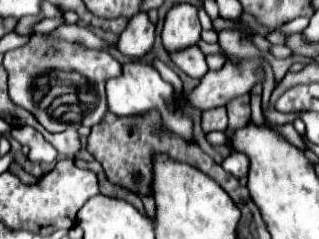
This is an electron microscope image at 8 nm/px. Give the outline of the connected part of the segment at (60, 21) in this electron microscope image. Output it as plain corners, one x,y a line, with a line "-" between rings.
64,17
56,19
44,18
41,22
37,23
34,26
33,32
49,33
52,30
58,28
58,26
62,26
64,24
66,24

